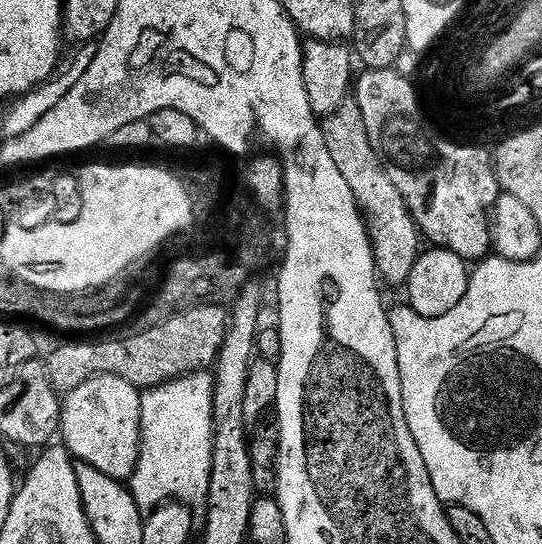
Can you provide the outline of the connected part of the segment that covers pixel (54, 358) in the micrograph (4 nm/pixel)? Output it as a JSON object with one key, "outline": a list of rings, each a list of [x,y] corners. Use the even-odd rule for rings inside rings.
{"outline":[[[200,303],[204,305],[200,305],[197,309],[188,309],[185,311],[178,311],[175,315],[173,315],[170,319],[166,319],[160,325],[149,325],[147,327],[141,328],[141,333],[136,333],[133,337],[128,337],[125,341],[100,341],[104,339],[96,339],[96,341],[91,345],[91,340],[88,339],[80,339],[77,345],[60,345],[56,350],[53,351],[49,357],[46,357],[46,368],[48,370],[48,378],[50,379],[50,383],[56,389],[56,392],[61,395],[66,395],[71,389],[77,389],[82,383],[86,383],[86,379],[90,379],[95,374],[105,373],[106,375],[118,375],[122,379],[126,379],[126,383],[130,383],[131,385],[135,385],[137,389],[141,391],[147,391],[149,389],[153,389],[155,385],[164,385],[167,381],[175,381],[178,377],[187,377],[190,373],[198,373],[204,370],[207,370],[209,366],[215,362],[216,356],[220,353],[220,348],[222,347],[222,343],[224,342],[224,337],[228,334],[228,323],[229,318],[226,316],[225,310],[224,313],[219,304],[216,303]]]}

